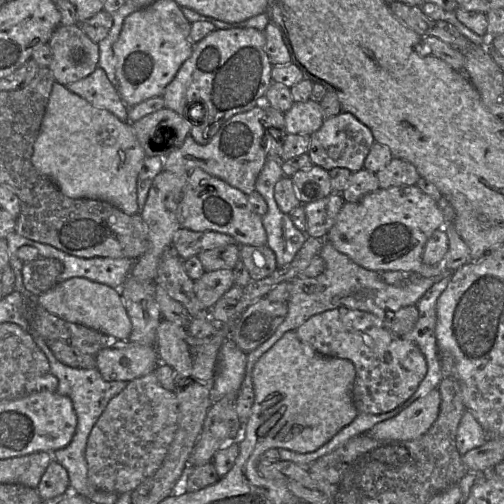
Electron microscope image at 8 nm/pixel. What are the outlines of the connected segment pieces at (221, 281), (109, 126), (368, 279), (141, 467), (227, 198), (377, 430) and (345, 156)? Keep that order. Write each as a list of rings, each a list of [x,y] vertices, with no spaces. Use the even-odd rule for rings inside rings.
[[[231,269],[205,271],[194,281],[194,292],[202,307],[210,310],[234,284]]]
[[[57,81],[53,84],[34,143],[31,162],[36,170],[51,179],[65,196],[72,199],[100,200],[112,204],[127,215],[137,214],[137,179],[146,157],[133,130],[133,122],[121,121],[110,111],[94,107]]]
[[[326,239],[319,256],[325,261],[325,270],[323,273],[316,277],[304,277],[297,276],[292,281],[288,281],[291,283],[291,292],[288,300],[288,313],[284,319],[284,321],[278,326],[275,333],[264,343],[262,343],[259,347],[254,349],[253,351],[247,353],[247,366],[246,366],[246,374],[244,376],[244,380],[242,382],[241,388],[236,396],[236,411],[241,423],[245,423],[251,415],[251,409],[254,403],[254,388],[253,388],[253,369],[256,362],[259,360],[263,354],[268,351],[287,331],[296,331],[296,329],[301,326],[304,322],[306,322],[309,318],[314,315],[337,309],[340,307],[345,307],[349,309],[357,309],[366,312],[370,312],[380,319],[386,319],[399,309],[416,305],[417,302],[423,297],[423,295],[428,291],[428,289],[436,282],[438,277],[422,277],[422,276],[407,276],[408,281],[404,282],[401,285],[391,285],[386,283],[381,278],[381,273],[378,271],[368,270],[354,261],[352,261],[347,255],[339,252],[331,242]],[[310,285],[318,285],[320,289],[317,292],[310,292]]]
[[[155,371],[128,382],[126,387],[109,401],[89,434],[85,451],[88,479],[100,491],[118,495],[131,492],[162,466],[177,428],[176,394],[162,387]]]
[[[200,168],[190,172],[177,211],[180,227],[196,232],[225,233],[232,236],[238,245],[263,246],[267,243],[262,216],[252,209],[248,196]]]
[[[432,389],[394,417],[375,424],[367,433],[375,439],[394,442],[417,439],[435,422],[440,405],[439,389]]]
[[[341,111],[339,114],[326,118],[319,130],[310,135],[310,145],[307,154],[313,165],[327,171],[333,168],[347,168],[357,172],[364,166],[371,146],[375,142],[371,130],[360,122],[352,113]]]

